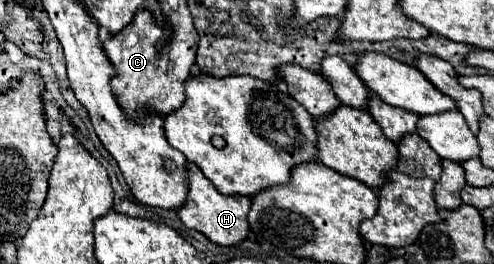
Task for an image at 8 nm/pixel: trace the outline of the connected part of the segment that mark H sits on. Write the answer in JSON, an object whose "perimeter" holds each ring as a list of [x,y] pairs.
{"perimeter":[[[189,164],[189,194],[183,210],[179,208],[179,218],[187,228],[193,228],[201,234],[205,234],[211,242],[219,246],[235,246],[241,244],[247,234],[249,234],[249,214],[251,208],[251,198],[247,196],[223,196],[205,176],[203,172],[195,166]]]}

